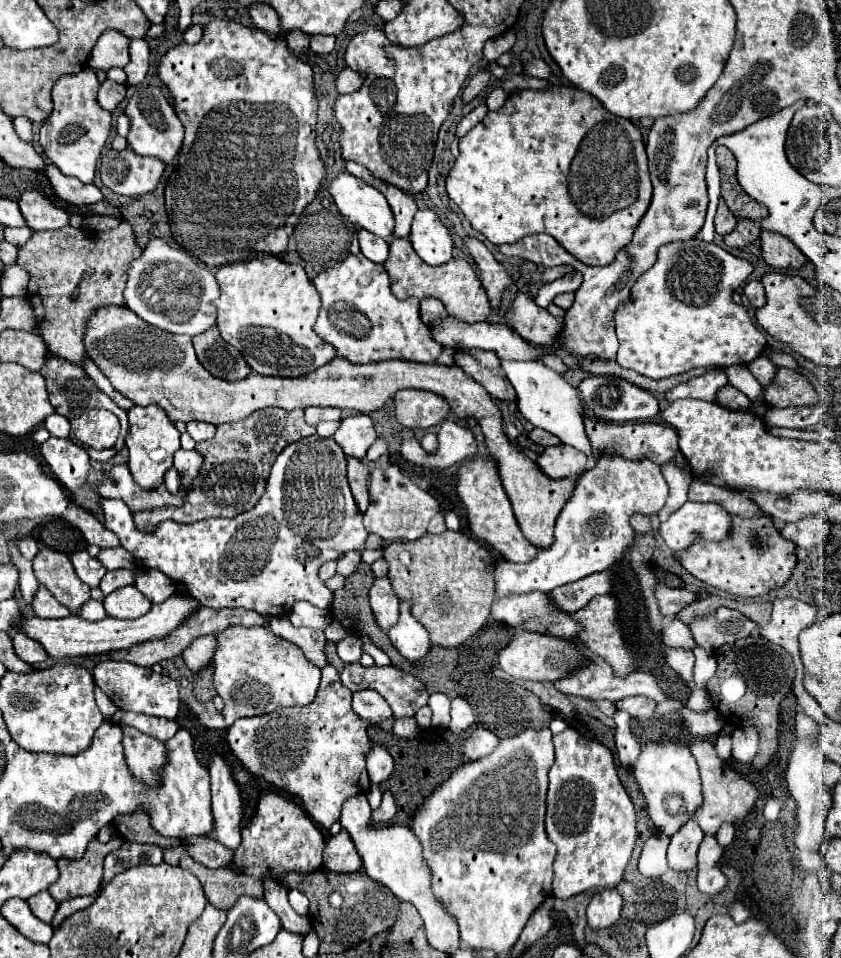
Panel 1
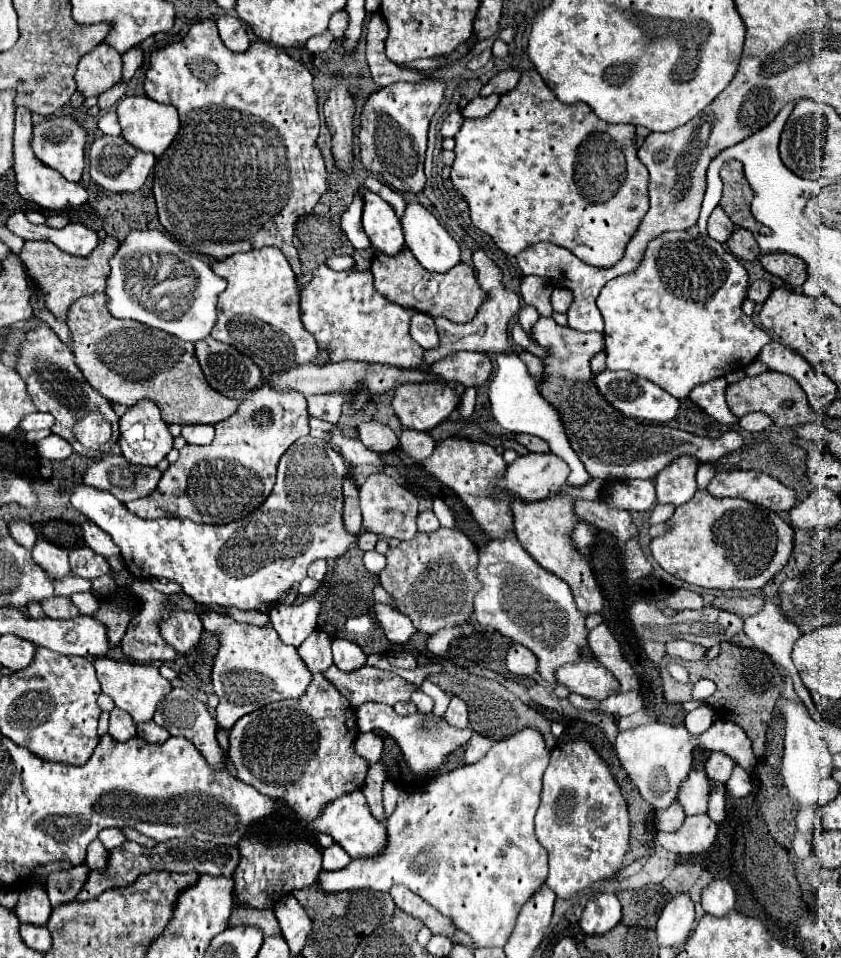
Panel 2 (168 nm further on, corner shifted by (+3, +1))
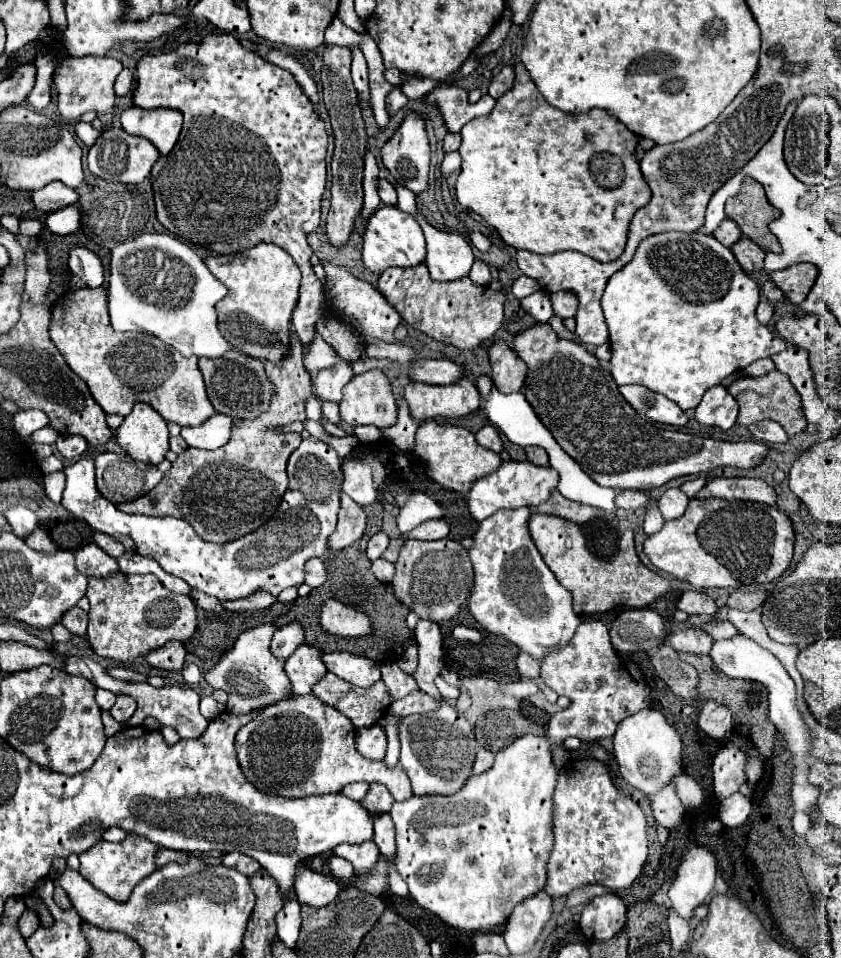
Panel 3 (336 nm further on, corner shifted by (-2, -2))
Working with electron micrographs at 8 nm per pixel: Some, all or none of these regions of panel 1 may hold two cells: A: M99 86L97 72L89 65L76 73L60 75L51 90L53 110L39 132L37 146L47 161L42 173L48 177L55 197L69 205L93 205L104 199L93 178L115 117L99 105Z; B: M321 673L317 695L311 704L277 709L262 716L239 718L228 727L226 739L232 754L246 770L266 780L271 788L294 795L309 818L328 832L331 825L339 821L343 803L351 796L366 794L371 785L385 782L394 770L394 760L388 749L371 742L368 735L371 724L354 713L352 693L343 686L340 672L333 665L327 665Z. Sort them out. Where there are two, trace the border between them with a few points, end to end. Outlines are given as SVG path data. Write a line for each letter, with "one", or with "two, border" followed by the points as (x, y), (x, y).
A: two, border (47, 162), (55, 165), (66, 175), (92, 183)
B: two, border (373, 745), (365, 757), (365, 768), (371, 784)

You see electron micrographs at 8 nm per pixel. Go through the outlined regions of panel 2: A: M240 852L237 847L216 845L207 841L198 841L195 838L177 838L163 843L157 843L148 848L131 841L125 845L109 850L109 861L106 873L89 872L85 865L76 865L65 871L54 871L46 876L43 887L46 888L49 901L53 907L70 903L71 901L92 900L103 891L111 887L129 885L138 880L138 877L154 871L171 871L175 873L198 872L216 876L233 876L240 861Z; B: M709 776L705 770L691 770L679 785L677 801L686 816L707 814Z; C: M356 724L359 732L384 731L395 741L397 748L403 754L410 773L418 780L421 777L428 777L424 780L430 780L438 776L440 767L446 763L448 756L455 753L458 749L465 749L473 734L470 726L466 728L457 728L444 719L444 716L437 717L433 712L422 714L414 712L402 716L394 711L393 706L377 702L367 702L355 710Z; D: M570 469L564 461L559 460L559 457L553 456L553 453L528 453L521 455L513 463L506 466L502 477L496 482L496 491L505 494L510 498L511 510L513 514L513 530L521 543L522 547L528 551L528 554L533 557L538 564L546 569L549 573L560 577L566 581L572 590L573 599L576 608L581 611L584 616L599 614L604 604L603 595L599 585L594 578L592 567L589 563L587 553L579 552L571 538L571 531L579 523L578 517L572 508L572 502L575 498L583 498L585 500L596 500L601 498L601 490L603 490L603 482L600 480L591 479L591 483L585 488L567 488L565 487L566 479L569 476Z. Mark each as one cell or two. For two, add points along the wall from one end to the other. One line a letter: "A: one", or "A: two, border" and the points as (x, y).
A: two, border (89, 872), (75, 897), (76, 899)
B: one
C: one
D: two, border (564, 486), (556, 494), (540, 500), (529, 503), (517, 500), (512, 502)

